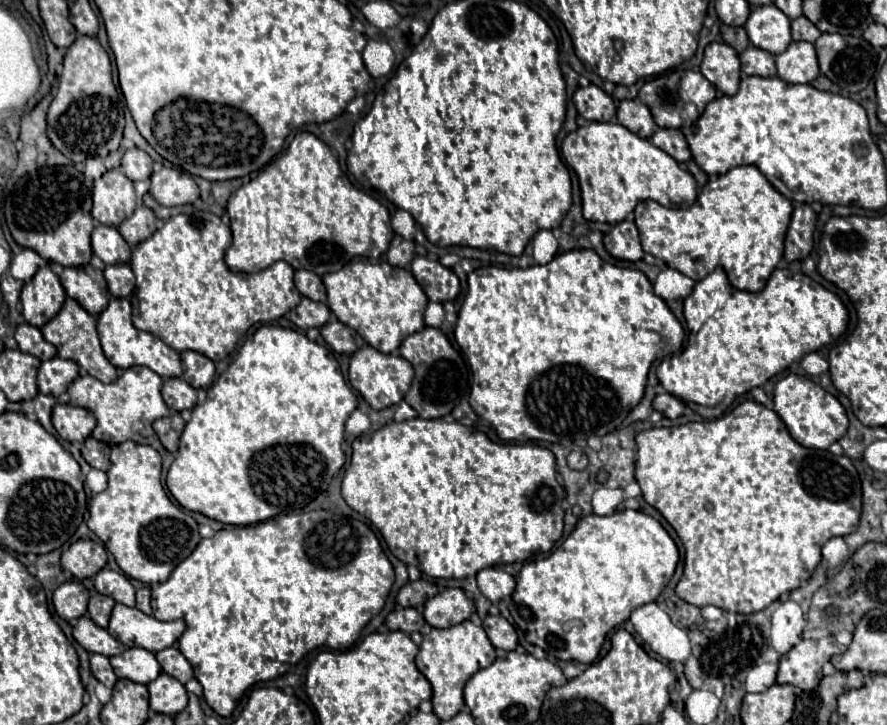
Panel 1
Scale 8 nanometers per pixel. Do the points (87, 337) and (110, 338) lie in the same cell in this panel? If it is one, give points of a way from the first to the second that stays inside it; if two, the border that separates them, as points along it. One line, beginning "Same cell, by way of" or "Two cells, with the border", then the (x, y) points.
Two cells, with the border (96, 317), (96, 328), (97, 333), (99, 334), (101, 347), (103, 348), (103, 353), (105, 354), (105, 357), (116, 368), (118, 368), (120, 372)

